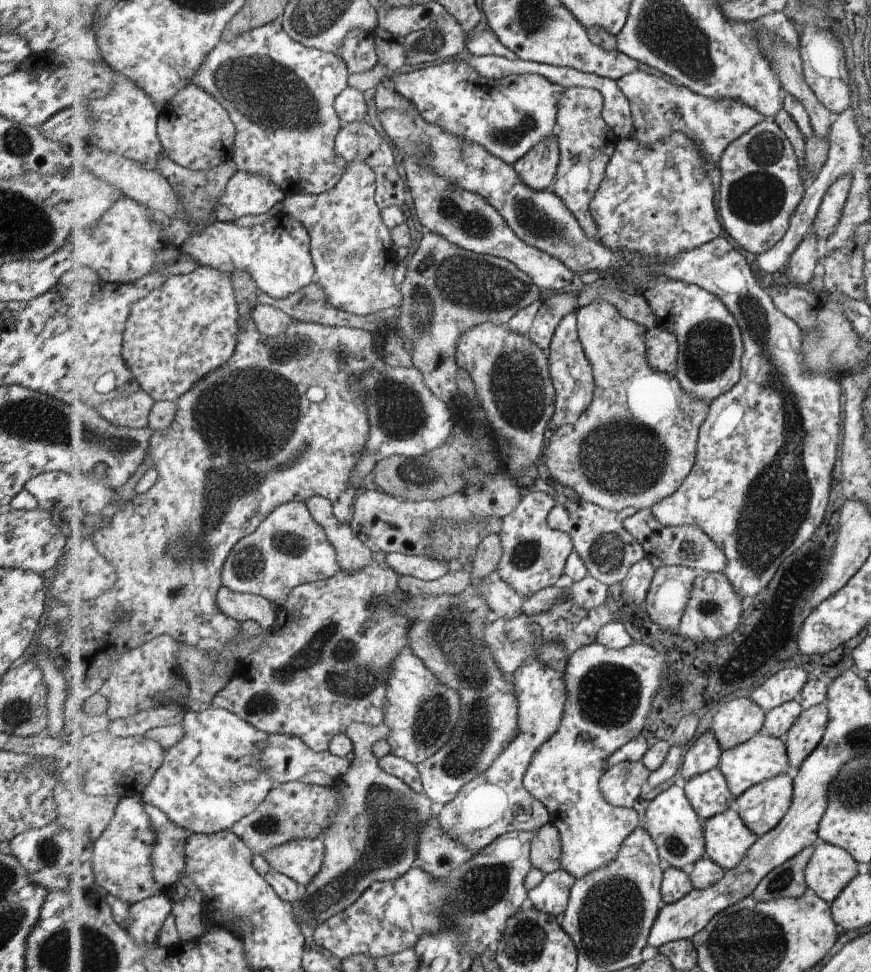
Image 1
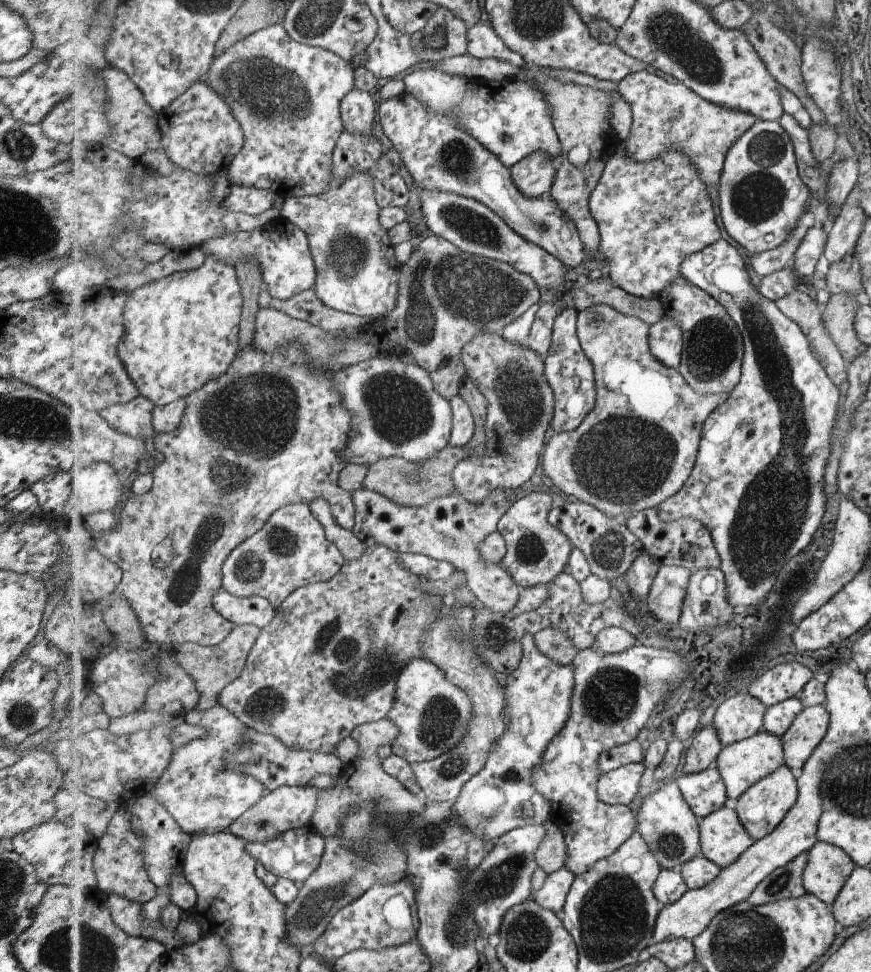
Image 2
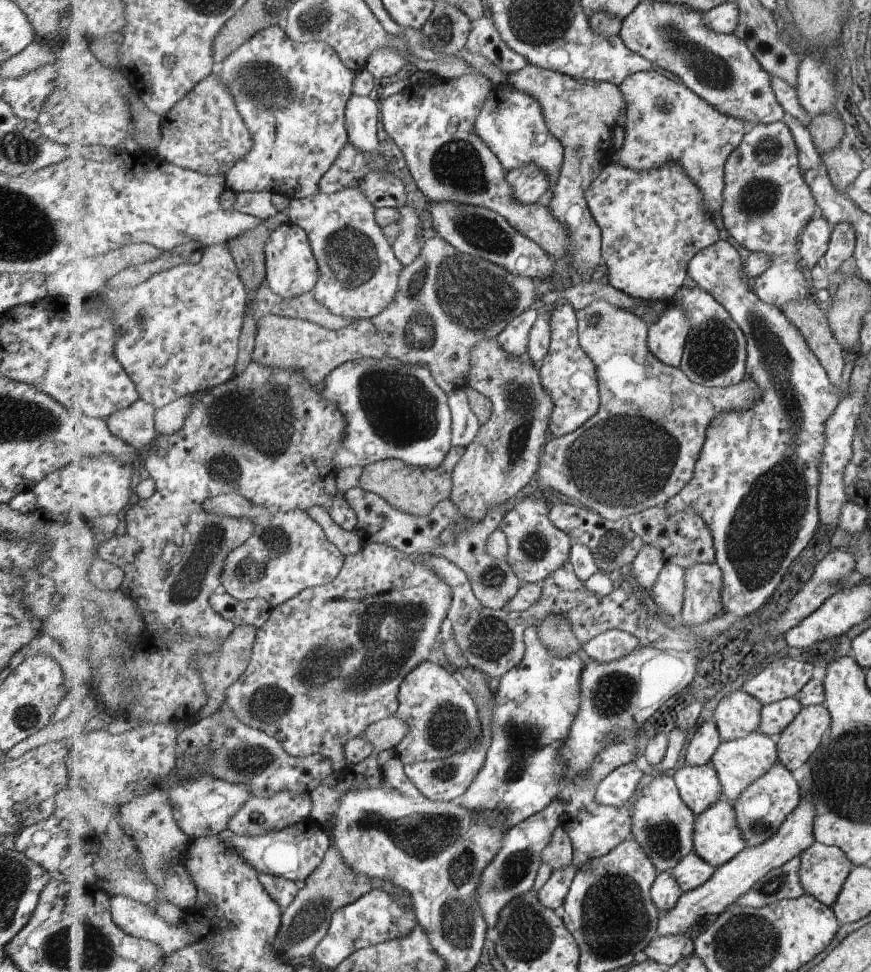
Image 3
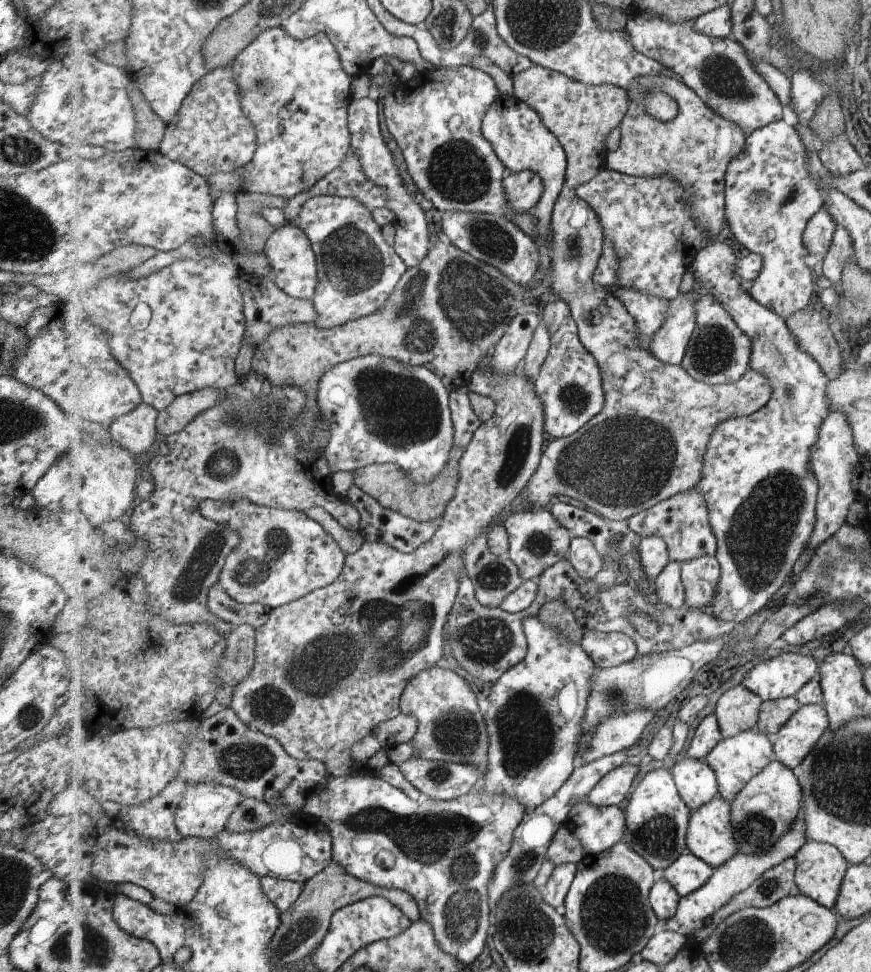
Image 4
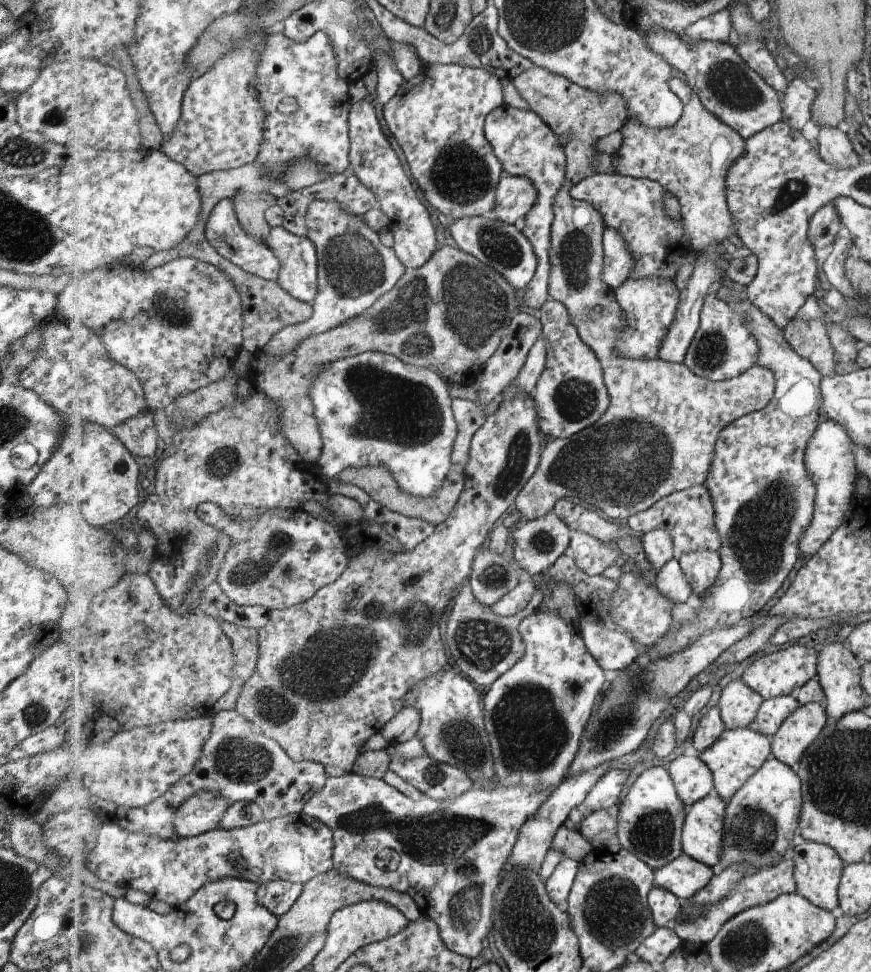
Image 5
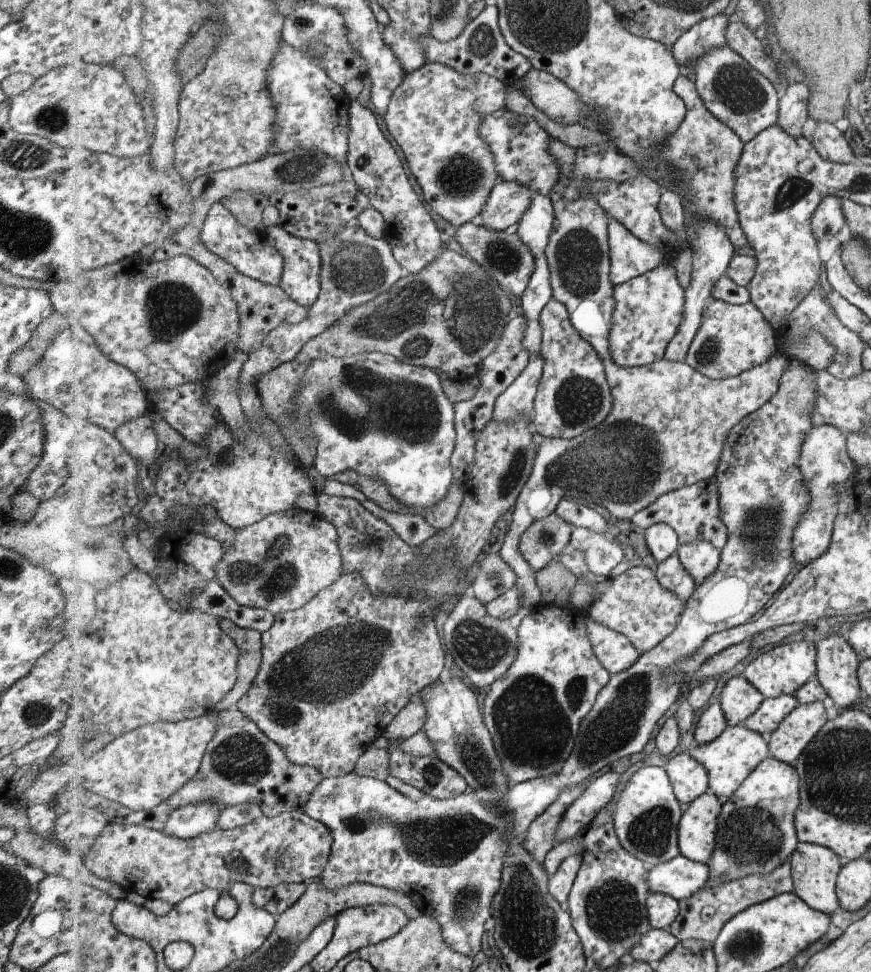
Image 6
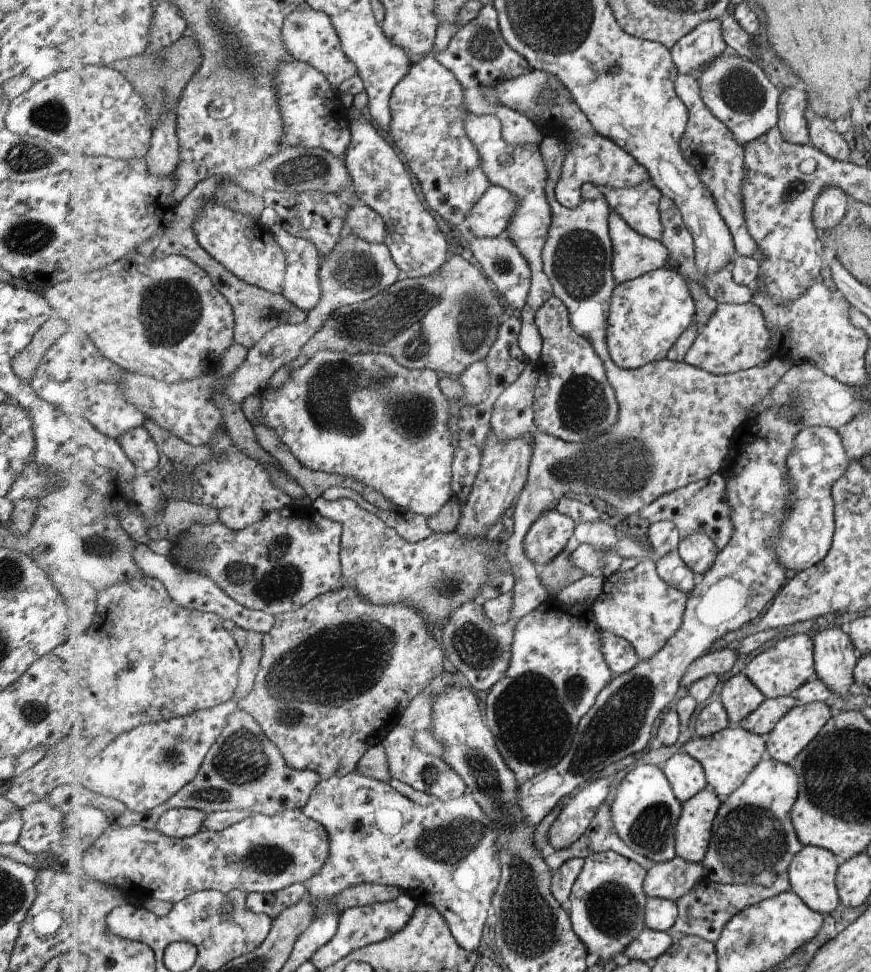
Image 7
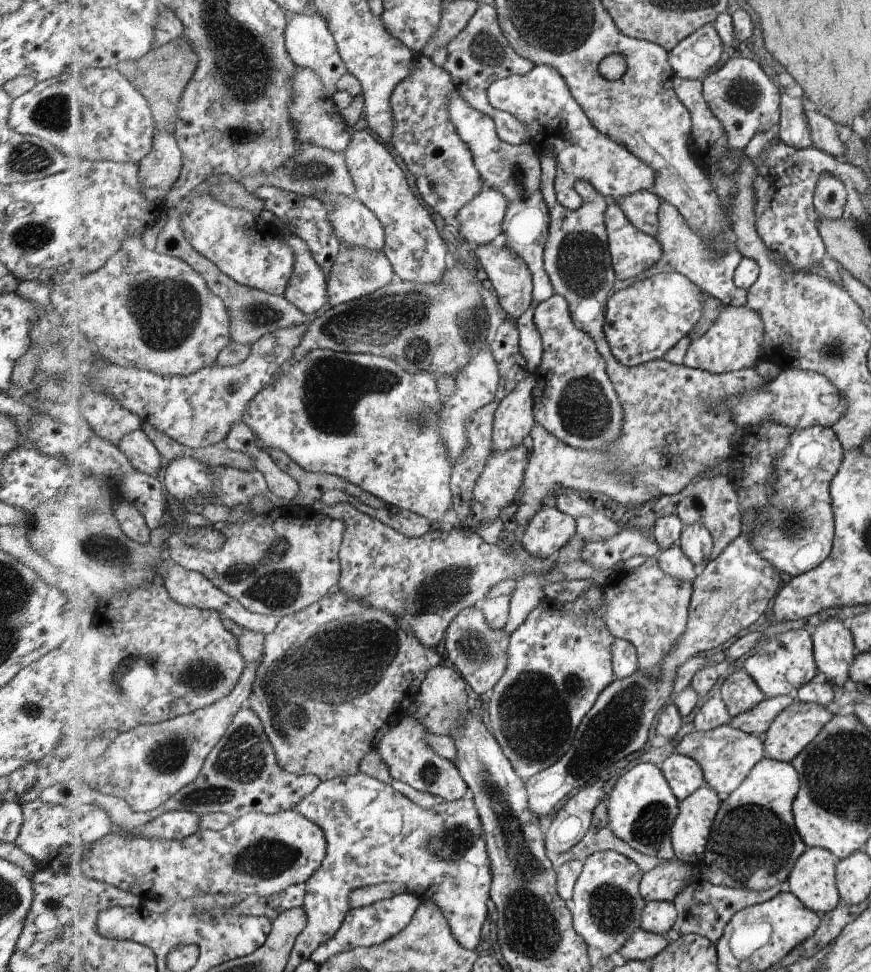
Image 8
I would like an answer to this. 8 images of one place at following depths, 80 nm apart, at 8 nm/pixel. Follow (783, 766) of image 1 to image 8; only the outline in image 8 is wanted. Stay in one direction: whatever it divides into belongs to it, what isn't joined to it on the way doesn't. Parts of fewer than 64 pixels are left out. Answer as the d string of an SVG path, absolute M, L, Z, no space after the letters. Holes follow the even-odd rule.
M723 725L713 731L697 731L693 729L689 736L677 746L681 754L687 754L699 761L704 770L708 786L715 789L722 797L730 795L737 790L755 765L766 756L766 744L763 737L729 725Z

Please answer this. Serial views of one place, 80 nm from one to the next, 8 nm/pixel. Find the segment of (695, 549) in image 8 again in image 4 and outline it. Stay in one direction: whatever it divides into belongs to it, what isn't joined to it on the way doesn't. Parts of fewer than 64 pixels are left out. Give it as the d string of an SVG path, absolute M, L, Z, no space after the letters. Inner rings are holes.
M705 555L682 563L682 581L686 586L686 605L702 609L714 603L722 577L722 564Z

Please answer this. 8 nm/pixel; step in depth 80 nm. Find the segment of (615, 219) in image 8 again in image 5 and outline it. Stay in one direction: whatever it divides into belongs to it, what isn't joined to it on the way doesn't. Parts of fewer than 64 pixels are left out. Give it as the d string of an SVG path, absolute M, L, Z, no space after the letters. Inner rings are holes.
M607 228L604 247L605 264L602 281L614 290L629 280L636 260L626 239L618 230Z

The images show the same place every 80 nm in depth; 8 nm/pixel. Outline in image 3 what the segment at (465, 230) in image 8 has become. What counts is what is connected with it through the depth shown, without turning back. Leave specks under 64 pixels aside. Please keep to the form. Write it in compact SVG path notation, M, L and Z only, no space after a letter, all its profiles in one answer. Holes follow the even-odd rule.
M529 163L508 171L508 181L514 188L515 196L526 205L535 204L550 189L552 184L550 183L549 176L550 174L543 167L537 166L535 163Z

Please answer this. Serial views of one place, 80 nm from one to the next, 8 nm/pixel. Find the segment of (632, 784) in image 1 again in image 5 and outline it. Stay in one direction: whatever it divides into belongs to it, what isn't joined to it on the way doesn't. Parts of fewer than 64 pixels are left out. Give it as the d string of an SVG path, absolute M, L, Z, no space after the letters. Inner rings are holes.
M611 769L605 773L601 780L590 790L585 802L573 810L565 825L570 829L578 830L585 815L609 808L613 804L618 805L617 802L621 798L621 792L625 790L627 780L629 780L628 770Z

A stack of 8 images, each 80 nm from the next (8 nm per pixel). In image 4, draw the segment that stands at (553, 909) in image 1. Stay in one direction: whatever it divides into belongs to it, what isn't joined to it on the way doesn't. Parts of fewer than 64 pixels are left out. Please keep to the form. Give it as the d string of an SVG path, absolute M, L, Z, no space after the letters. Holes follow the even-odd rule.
M578 863L558 866L551 875L549 882L542 890L543 898L555 908L561 908L566 903L568 892L578 875Z

